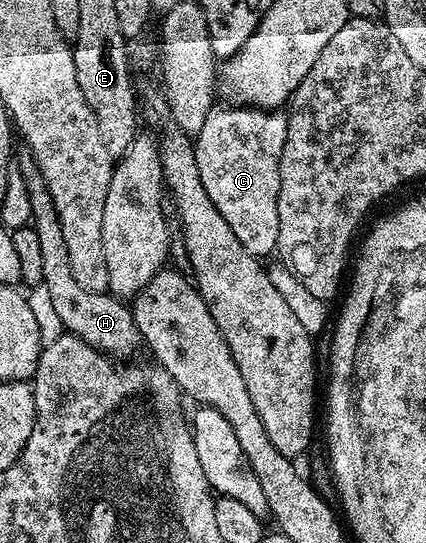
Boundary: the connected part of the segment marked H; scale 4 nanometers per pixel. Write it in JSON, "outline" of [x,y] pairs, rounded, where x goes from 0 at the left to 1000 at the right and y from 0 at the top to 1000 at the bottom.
{"outline":[[[56,282],[47,293],[42,287],[40,322],[68,363],[70,409],[82,420],[87,446],[96,457],[101,521],[115,532],[127,573],[143,587],[150,611],[178,617],[244,654],[289,657],[279,654],[312,652],[324,639],[331,639],[331,626],[305,564],[258,540],[200,532],[181,517],[171,488],[162,481],[162,451],[153,451],[153,429],[143,424],[143,407],[134,400],[124,363],[110,354],[106,326],[87,297],[70,284]]]}

